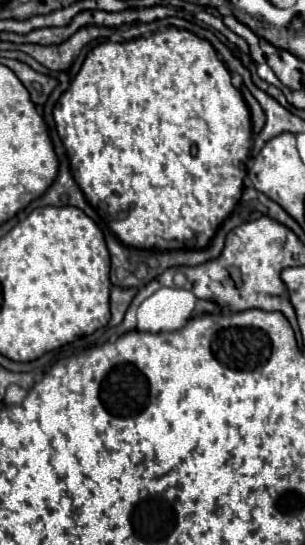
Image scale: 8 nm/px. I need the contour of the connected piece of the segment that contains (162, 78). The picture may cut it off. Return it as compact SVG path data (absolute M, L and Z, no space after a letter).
M167 28L163 32L153 32L151 36L139 36L139 38L125 40L125 42L103 42L103 44L95 46L87 54L87 58L85 58L81 70L77 72L75 80L71 82L71 86L59 98L59 104L53 110L53 116L55 116L57 132L67 148L73 178L81 186L89 204L97 210L97 214L107 222L107 226L127 246L157 248L157 250L175 250L175 248L203 250L211 242L219 224L231 214L237 200L241 198L243 180L247 174L245 164L247 164L247 158L251 152L249 108L247 108L241 92L231 84L231 74L225 68L223 60L217 56L215 48L207 40L195 36L189 30Z

